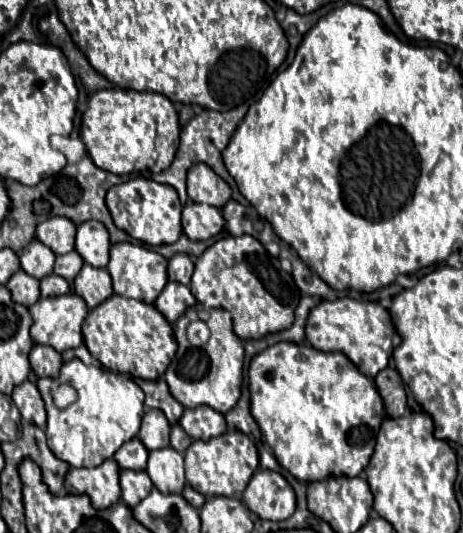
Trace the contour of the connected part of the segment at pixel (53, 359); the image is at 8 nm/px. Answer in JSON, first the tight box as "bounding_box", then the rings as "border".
{"bounding_box":[29,345,63,377],"border":[[[33,345],[29,353],[29,363],[37,377],[57,377],[57,371],[61,369],[63,359],[49,345]]]}

